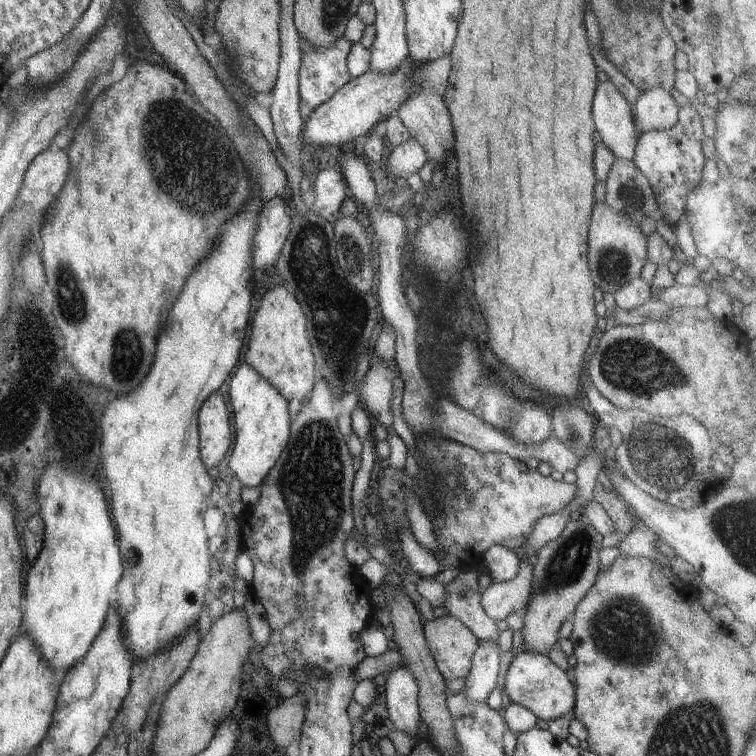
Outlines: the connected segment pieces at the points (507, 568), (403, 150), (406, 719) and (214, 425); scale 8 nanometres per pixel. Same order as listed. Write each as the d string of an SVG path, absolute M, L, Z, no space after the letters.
M493 545L484 550L480 560L485 566L485 572L495 582L509 580L515 576L520 563L518 556L511 549L501 545Z
M410 137L390 150L386 156L386 171L391 172L395 178L402 176L405 179L408 174L417 172L427 160L425 149Z
M397 667L396 670L389 671L385 683L385 708L387 711L387 716L389 720L393 723L393 726L401 732L405 732L411 736L414 736L415 742L419 741L416 738L417 722L419 722L419 709L417 700L418 684L415 682L413 675L409 672L407 667Z
M211 394L199 408L199 454L205 468L217 465L229 450L231 430L227 406L219 394Z

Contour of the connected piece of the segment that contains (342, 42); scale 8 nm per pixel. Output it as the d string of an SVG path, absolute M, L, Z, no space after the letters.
M340 36L331 47L314 47L305 39L299 39L300 65L298 68L298 109L305 120L316 106L327 100L338 88L350 79L346 67L346 56L350 51L351 43L346 37Z

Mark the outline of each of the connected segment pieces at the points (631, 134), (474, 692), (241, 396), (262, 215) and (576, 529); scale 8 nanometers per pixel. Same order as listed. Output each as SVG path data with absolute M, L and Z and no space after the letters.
M609 80L597 84L591 112L601 142L617 159L632 160L637 138L633 114L630 104Z
M478 641L463 689L469 702L485 701L493 690L499 672L499 652L496 641Z
M239 363L229 380L229 404L235 424L235 440L231 446L228 466L233 476L243 486L257 486L279 458L289 440L290 421L287 401L265 379L259 376L252 366Z
M279 197L269 199L258 214L258 227L252 238L252 268L263 270L273 264L286 241L290 229L290 208Z
M581 516L569 518L559 536L551 537L535 554L532 564L532 599L529 600L526 610L523 611L523 627L520 632L523 636L521 651L533 651L546 655L546 652L555 645L558 639L559 625L563 619L570 616L594 583L596 574L600 570L598 552L601 550L601 536Z

